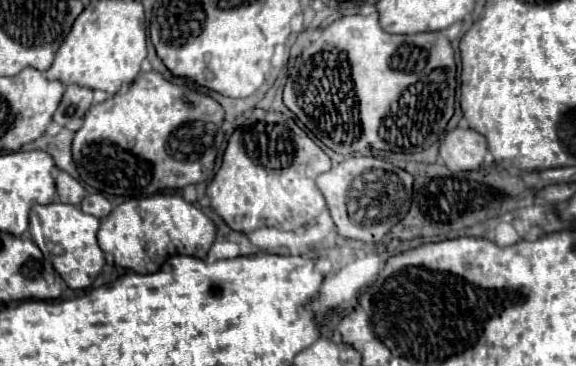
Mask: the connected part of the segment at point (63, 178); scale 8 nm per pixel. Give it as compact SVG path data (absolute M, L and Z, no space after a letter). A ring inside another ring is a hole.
M58 171L58 175L56 175L56 193L58 193L60 203L80 205L82 195L84 195L84 187L74 177L70 177L66 171Z

